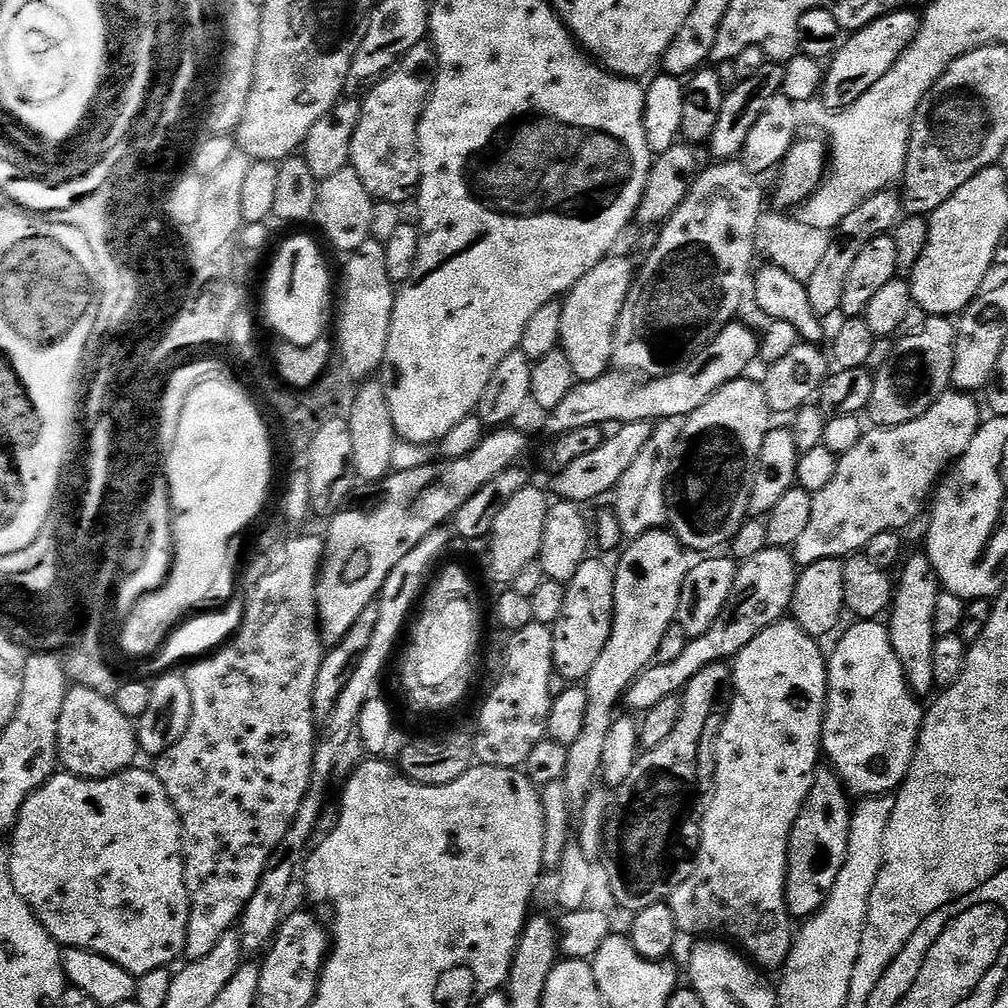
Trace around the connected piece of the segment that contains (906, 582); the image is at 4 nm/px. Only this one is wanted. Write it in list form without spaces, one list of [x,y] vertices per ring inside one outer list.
[[[928,555],[910,556],[903,561],[902,567],[899,569],[899,572],[901,571],[900,580],[898,576],[890,609],[892,621],[887,621],[886,627],[892,639],[894,654],[898,654],[898,662],[902,662],[908,689],[918,698],[925,698],[924,696],[928,695],[931,697],[936,688],[934,646],[937,635],[934,630],[934,605],[938,603],[938,594],[942,589],[938,574]]]

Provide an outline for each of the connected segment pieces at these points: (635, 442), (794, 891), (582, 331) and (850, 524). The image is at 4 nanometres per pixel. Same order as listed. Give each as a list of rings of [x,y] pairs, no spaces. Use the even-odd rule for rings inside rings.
[[[647,420],[619,425],[613,436],[611,433],[600,443],[598,450],[590,450],[590,454],[582,454],[582,458],[574,458],[574,462],[570,462],[555,473],[557,476],[552,480],[552,488],[560,495],[557,497],[570,504],[587,506],[591,500],[596,500],[607,492],[609,495],[618,486],[622,474],[626,474],[626,470],[634,466],[634,458],[642,454],[642,446],[650,442],[652,429],[653,425]]]
[[[817,767],[810,794],[806,794],[806,802],[788,839],[788,873],[784,883],[784,897],[789,917],[803,922],[809,916],[816,915],[828,901],[828,893],[834,882],[838,882],[842,862],[846,862],[853,807],[850,793],[840,775],[833,772],[831,767]]]
[[[609,254],[587,272],[563,297],[560,348],[570,358],[577,381],[597,380],[613,367],[612,347],[616,323],[634,283],[634,264],[624,256]]]
[[[949,390],[942,394],[942,398],[938,398],[938,402],[934,402],[934,406],[930,406],[930,410],[926,410],[926,414],[922,414],[922,418],[918,418],[914,422],[906,422],[902,426],[894,426],[893,428],[882,428],[872,426],[865,431],[864,437],[858,442],[858,446],[854,446],[854,450],[846,450],[836,461],[836,473],[834,478],[830,478],[830,483],[823,490],[812,493],[812,505],[810,506],[810,522],[806,525],[806,531],[798,538],[798,542],[790,549],[792,559],[796,561],[801,569],[809,568],[814,562],[822,562],[823,560],[835,560],[837,558],[847,558],[863,553],[870,542],[874,542],[877,534],[886,534],[887,532],[900,532],[904,530],[907,524],[912,524],[920,516],[920,511],[925,511],[926,505],[929,503],[930,497],[935,493],[942,477],[955,465],[962,454],[966,454],[966,450],[970,446],[970,442],[974,442],[974,438],[978,434],[982,423],[982,415],[980,416],[980,408],[976,405],[977,397],[975,395],[961,392],[959,390]]]

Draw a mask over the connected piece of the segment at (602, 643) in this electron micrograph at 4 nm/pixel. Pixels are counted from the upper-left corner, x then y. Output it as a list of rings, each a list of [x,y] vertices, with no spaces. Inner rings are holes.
[[[595,558],[584,560],[582,566],[578,566],[578,574],[567,581],[566,606],[562,606],[562,618],[558,618],[551,629],[554,638],[554,671],[569,682],[587,680],[602,650],[606,650],[606,642],[610,642],[615,581],[613,569]]]

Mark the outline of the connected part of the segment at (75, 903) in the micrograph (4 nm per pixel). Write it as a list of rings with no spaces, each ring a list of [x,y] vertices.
[[[133,766],[119,772],[117,776],[105,776],[103,780],[88,780],[84,776],[73,776],[71,772],[61,771],[33,792],[31,798],[24,803],[20,811],[14,831],[11,833],[12,848],[8,858],[8,869],[14,882],[14,890],[26,901],[37,918],[44,923],[44,928],[64,948],[85,948],[94,954],[102,954],[110,958],[110,962],[118,962],[122,970],[134,977],[150,974],[150,970],[168,968],[176,959],[184,956],[184,942],[188,929],[188,891],[184,885],[184,849],[180,830],[180,815],[172,800],[166,794],[162,782],[155,771],[148,772],[141,766]]]

